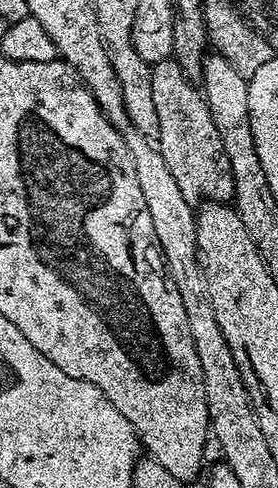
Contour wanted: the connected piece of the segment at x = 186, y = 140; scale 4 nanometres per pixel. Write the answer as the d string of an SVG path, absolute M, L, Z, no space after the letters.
M168 59L151 66L153 75L153 104L157 107L157 127L159 136L157 148L165 159L165 167L173 174L181 195L192 207L202 206L204 203L227 203L234 198L235 180L233 167L229 167L229 155L225 155L225 146L221 143L221 134L217 132L217 123L213 123L213 115L207 106L202 92L197 88L196 82L190 81L181 71L181 67L173 59Z

